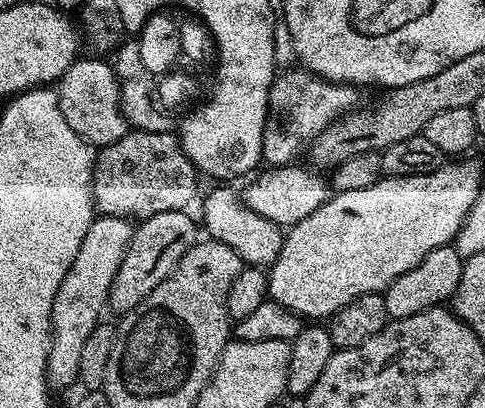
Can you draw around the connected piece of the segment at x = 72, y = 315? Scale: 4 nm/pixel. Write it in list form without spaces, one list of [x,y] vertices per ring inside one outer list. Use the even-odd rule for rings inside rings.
[[[95,216],[88,227],[88,235],[84,235],[84,243],[80,243],[80,251],[76,251],[76,259],[72,259],[72,267],[68,267],[68,275],[60,283],[60,291],[56,291],[52,303],[50,327],[50,350],[46,364],[46,380],[51,386],[62,389],[65,385],[77,382],[84,358],[80,350],[84,348],[84,339],[92,335],[92,331],[100,324],[98,317],[107,308],[110,300],[112,279],[116,279],[116,271],[120,271],[120,263],[124,259],[124,251],[128,251],[128,243],[132,239],[135,226],[124,217]]]

